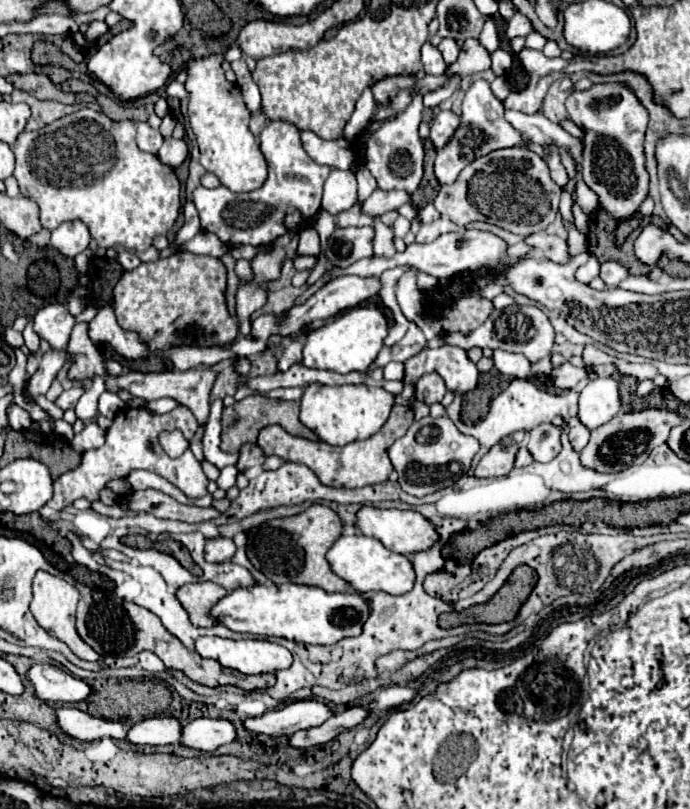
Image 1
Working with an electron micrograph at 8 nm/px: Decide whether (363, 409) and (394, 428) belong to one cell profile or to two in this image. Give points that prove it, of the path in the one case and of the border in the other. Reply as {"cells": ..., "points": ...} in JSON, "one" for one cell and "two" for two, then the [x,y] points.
{"cells":"two","points":[[346,445],[352,442],[363,442],[368,440],[370,436],[374,436],[376,432],[379,432],[380,428],[390,417],[393,405],[395,405]]}

